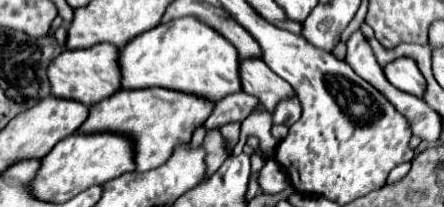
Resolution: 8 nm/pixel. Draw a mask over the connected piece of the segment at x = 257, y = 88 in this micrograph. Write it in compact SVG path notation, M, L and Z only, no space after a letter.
M261 58L241 60L241 86L247 94L259 98L269 112L273 112L275 104L287 96L293 96L291 84L287 84L281 76L271 72L271 68Z

